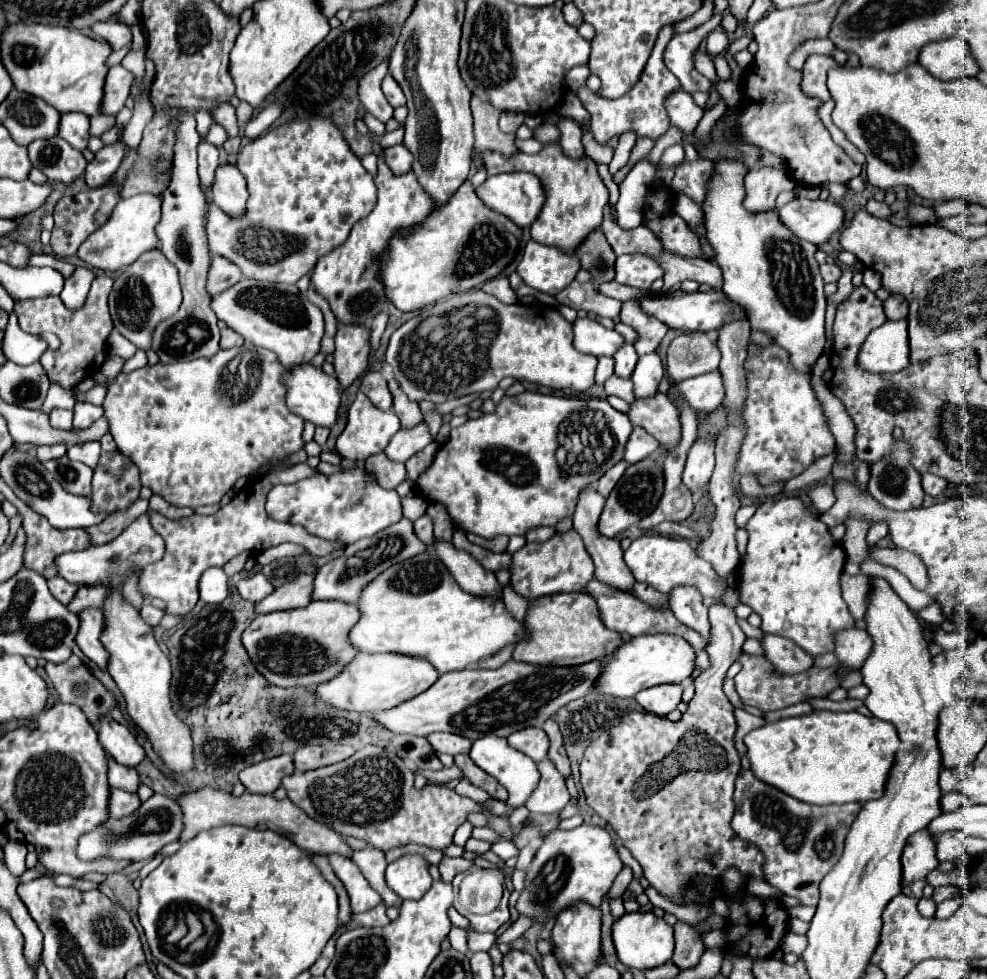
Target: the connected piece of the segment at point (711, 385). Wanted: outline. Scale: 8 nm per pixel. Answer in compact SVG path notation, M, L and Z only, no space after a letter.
M719 369L681 381L681 385L677 385L677 391L681 395L685 395L685 399L689 401L691 407L695 407L695 411L699 411L699 409L713 411L715 407L721 405L721 401L725 397L723 377L721 377Z

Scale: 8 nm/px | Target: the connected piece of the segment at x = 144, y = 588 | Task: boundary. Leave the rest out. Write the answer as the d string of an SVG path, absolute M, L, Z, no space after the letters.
M299 463L287 471L275 471L265 477L259 477L259 479L247 483L227 507L219 509L215 515L209 515L209 517L191 515L185 519L167 519L155 511L149 511L151 523L153 523L155 531L165 539L167 549L165 549L163 559L159 559L159 561L147 565L147 569L143 569L143 573L139 577L139 593L145 597L163 599L167 603L167 609L165 609L167 613L187 615L199 601L197 585L199 585L201 573L209 567L223 567L229 559L237 557L243 551L249 551L251 555L259 555L265 549L275 547L283 541L303 545L309 553L313 553L313 557L325 557L325 555L335 553L337 549L343 549L345 545L341 541L319 539L319 537L307 533L307 529L303 529L301 525L281 523L281 521L271 519L265 511L265 497L273 485L295 483L299 479L313 477L317 473L319 471L311 469L307 463Z

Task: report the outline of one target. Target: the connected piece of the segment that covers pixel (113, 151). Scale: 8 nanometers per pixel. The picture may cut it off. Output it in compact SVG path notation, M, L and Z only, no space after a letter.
M117 139L115 143L105 145L101 151L97 151L95 159L87 165L87 171L85 171L87 185L89 187L105 185L119 169L119 165L125 157L125 149L127 149L127 145L121 139Z

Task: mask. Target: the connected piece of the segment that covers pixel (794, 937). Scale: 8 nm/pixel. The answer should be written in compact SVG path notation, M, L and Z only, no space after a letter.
M791 931L785 935L781 945L783 952L795 953L795 955L801 955L805 947L807 947L807 937L791 933Z

